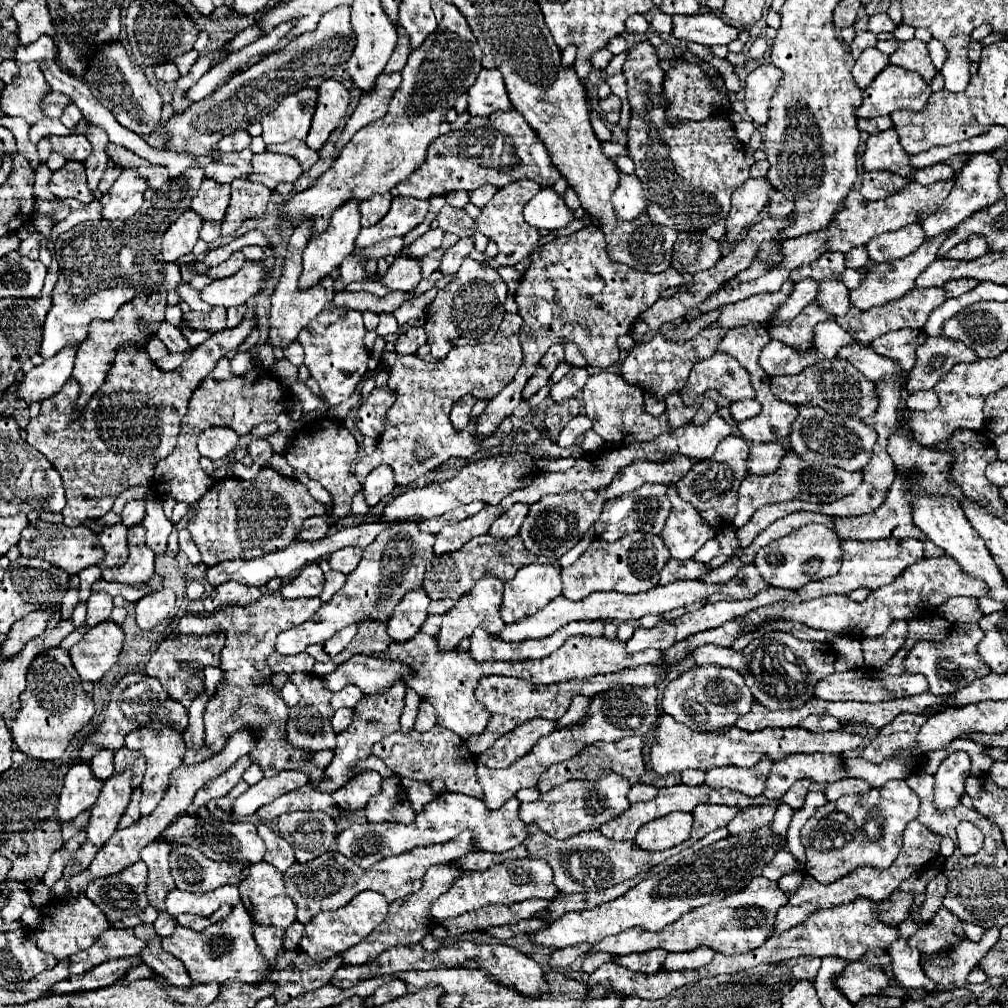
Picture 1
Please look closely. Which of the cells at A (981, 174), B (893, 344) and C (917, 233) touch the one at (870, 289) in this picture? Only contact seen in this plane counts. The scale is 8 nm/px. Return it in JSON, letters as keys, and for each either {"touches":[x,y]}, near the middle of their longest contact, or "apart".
{"A":{"touches":[938,234]},"B":"apart","C":{"touches":[904,257]}}

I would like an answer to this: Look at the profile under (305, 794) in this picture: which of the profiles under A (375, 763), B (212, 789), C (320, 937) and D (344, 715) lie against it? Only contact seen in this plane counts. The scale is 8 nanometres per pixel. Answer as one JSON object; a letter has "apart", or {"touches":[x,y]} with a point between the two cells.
{"A":"apart","B":"apart","C":"apart","D":"apart"}

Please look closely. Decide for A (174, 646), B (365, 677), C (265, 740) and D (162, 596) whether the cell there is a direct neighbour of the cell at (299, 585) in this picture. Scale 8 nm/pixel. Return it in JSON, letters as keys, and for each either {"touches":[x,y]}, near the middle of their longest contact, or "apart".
{"A":"apart","B":"apart","C":{"touches":[295,598]},"D":"apart"}

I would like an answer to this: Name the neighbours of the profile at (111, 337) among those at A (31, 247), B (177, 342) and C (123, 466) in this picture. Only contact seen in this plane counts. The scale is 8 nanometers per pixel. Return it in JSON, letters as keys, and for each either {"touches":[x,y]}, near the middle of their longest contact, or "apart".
{"A":"apart","B":{"touches":[157,326]},"C":{"touches":[103,380]}}

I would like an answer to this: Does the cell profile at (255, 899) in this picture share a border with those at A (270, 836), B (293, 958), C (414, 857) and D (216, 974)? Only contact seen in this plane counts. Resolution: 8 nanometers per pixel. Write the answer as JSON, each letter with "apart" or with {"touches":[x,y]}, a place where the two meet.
{"A":{"touches":[272,866]},"B":"apart","C":{"touches":[289,896]},"D":{"touches":[248,912]}}

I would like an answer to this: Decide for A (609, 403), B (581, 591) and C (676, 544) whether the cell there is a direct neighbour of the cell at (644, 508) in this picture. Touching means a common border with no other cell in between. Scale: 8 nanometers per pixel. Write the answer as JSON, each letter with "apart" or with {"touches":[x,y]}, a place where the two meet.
{"A":"apart","B":{"touches":[626,535]},"C":{"touches":[670,509]}}

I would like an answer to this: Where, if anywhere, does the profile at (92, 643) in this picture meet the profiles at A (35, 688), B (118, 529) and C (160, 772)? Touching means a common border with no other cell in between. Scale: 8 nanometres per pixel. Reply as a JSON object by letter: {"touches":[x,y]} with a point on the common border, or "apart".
{"A":{"touches":[74,665]},"B":"apart","C":"apart"}

